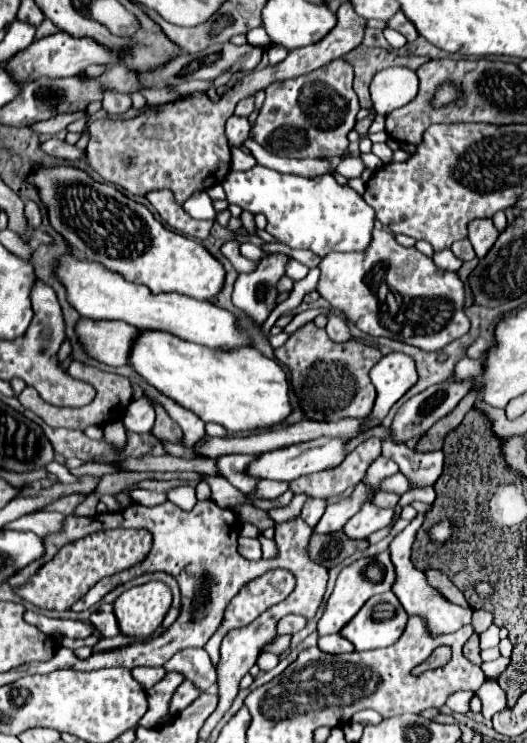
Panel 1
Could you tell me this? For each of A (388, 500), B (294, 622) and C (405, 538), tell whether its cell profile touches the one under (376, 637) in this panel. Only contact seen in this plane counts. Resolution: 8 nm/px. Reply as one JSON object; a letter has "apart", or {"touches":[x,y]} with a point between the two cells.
{"A":"apart","B":"apart","C":{"touches":[400,603]}}

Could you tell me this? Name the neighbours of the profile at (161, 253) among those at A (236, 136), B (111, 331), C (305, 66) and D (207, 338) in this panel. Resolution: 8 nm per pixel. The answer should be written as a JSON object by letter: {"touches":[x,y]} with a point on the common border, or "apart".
{"A":"apart","B":"apart","C":{"touches":[119,188]},"D":{"touches":[136,282]}}

